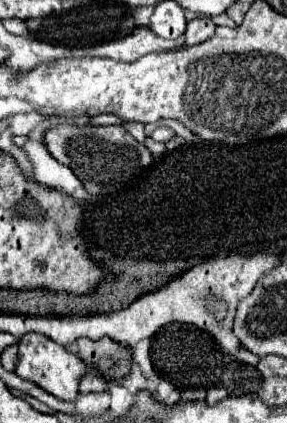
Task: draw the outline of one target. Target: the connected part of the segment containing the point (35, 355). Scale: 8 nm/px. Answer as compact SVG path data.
M26 334L18 344L18 354L20 354L20 360L18 360L18 366L16 366L16 374L24 380L34 382L42 390L46 390L52 396L56 396L60 400L66 400L66 402L76 400L80 380L92 370L72 350L68 350L68 348L52 342L50 338L40 336L40 334Z

